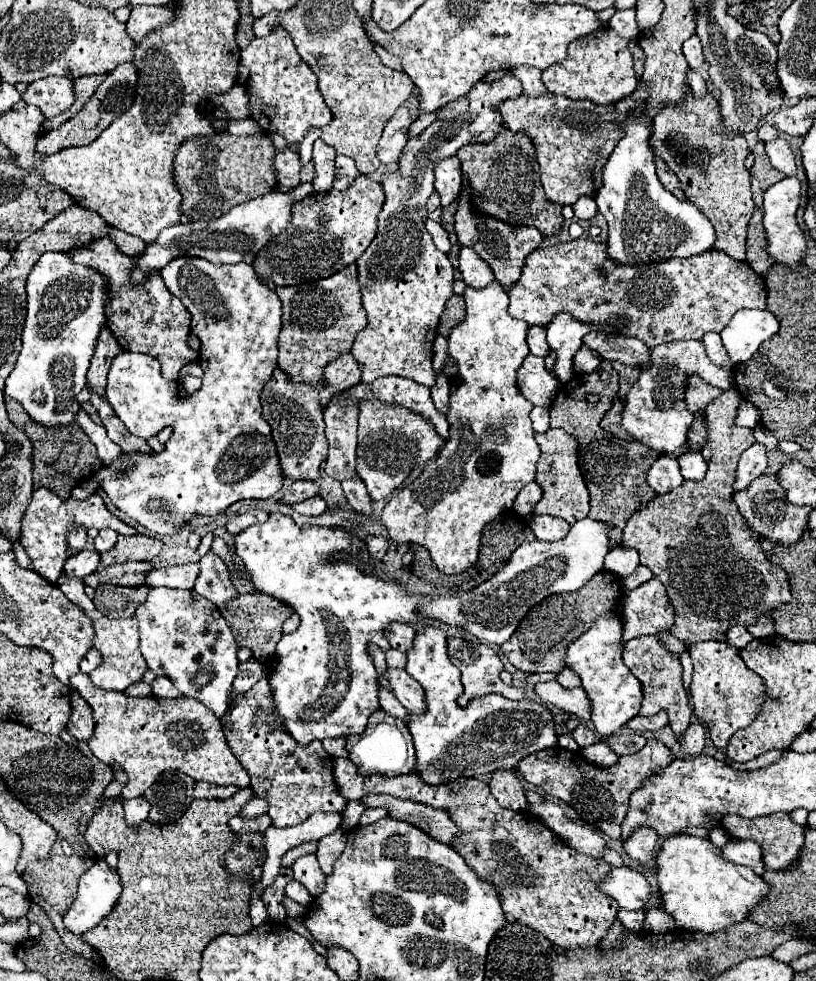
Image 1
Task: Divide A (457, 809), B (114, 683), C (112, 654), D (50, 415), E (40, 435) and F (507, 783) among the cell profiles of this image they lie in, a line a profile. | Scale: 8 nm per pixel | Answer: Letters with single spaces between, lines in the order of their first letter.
A
B C
D
E
F

